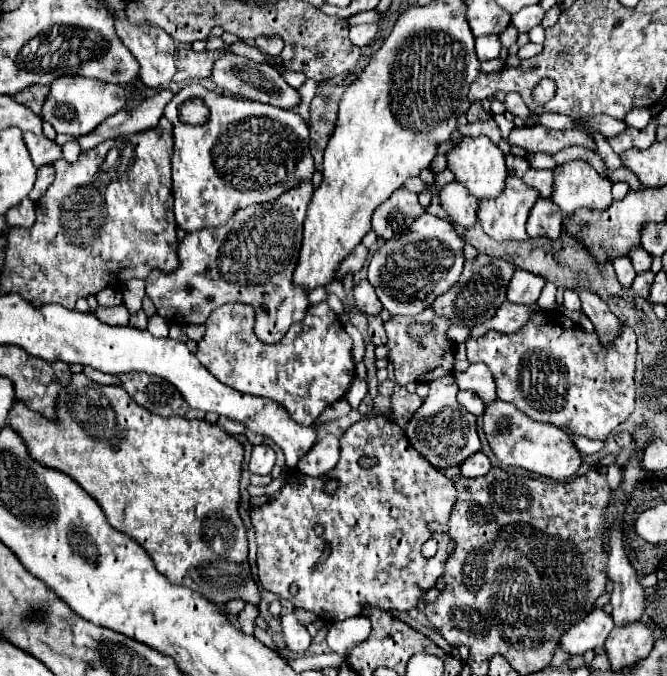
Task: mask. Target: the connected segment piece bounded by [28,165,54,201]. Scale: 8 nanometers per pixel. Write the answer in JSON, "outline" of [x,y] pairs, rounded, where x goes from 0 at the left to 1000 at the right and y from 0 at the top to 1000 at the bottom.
{"outline":[[[66,244],[66,247],[60,247],[57,250],[57,265],[54,265],[54,274],[51,274],[51,280],[45,283],[45,294],[48,297],[57,297],[66,286],[69,286],[69,280],[78,274],[78,268],[81,268],[81,247],[78,244]]]}

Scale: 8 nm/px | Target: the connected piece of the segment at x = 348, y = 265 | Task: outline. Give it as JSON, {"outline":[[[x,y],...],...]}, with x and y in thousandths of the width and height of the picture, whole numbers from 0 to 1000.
{"outline":[[[540,359],[540,362],[507,392],[507,398],[504,398],[504,416],[513,416],[522,404],[534,407],[534,404],[546,395],[549,383],[552,383],[552,368]]]}

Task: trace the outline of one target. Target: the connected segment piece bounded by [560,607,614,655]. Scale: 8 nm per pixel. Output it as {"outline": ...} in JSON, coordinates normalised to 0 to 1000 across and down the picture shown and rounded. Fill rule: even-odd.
{"outline":[[[894,898],[879,916],[864,922],[864,928],[855,928],[843,939],[840,957],[855,969],[873,969],[891,957],[900,957],[912,945],[918,928],[918,910]]]}

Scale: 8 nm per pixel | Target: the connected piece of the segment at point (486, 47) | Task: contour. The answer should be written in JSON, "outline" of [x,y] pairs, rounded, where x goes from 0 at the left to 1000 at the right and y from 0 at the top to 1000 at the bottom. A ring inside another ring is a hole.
{"outline":[[[729,52],[729,55],[714,58],[714,78],[717,78],[717,87],[723,87],[723,90],[747,87],[750,72],[753,72],[750,58],[744,52]]]}

